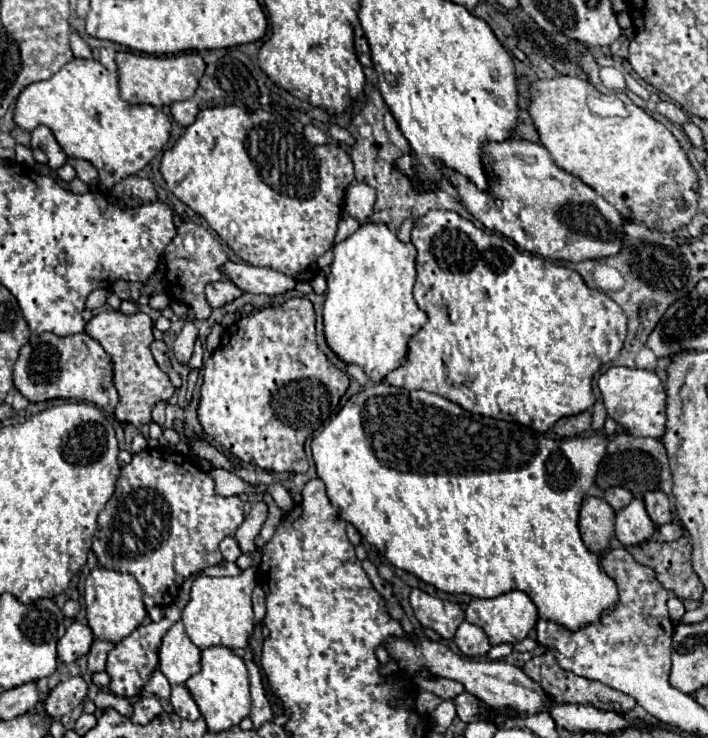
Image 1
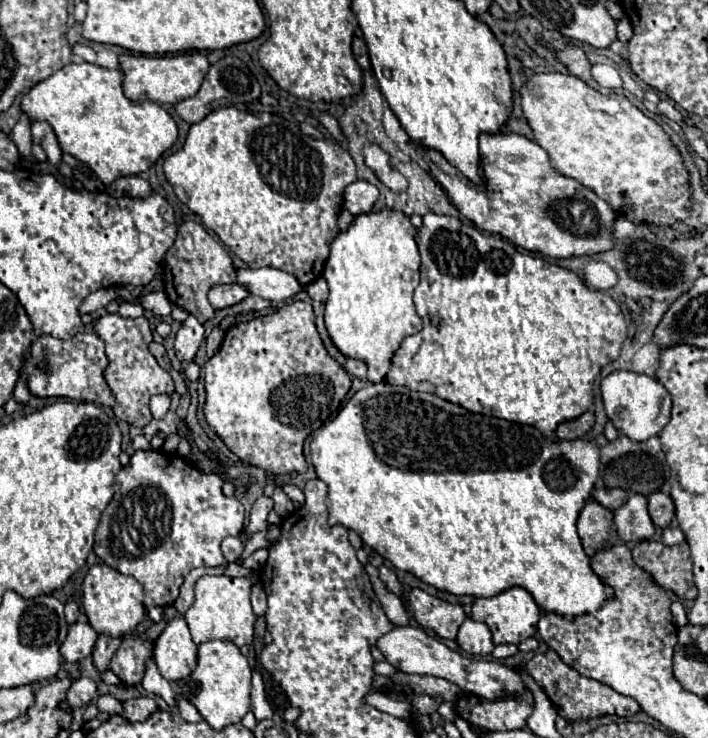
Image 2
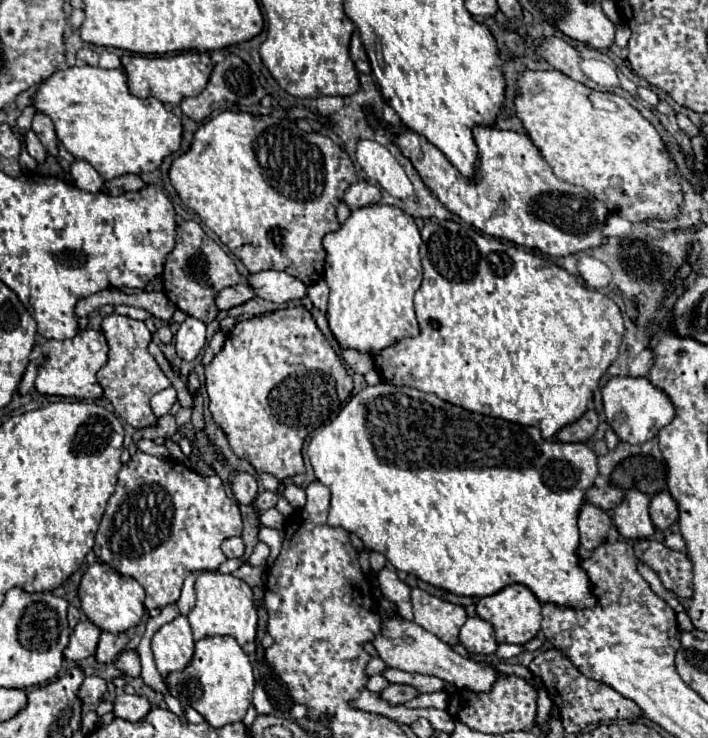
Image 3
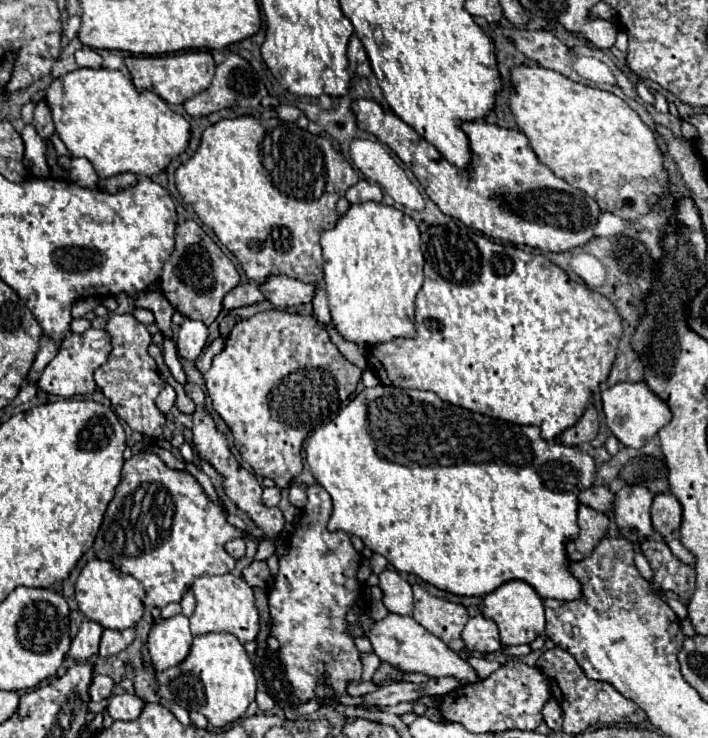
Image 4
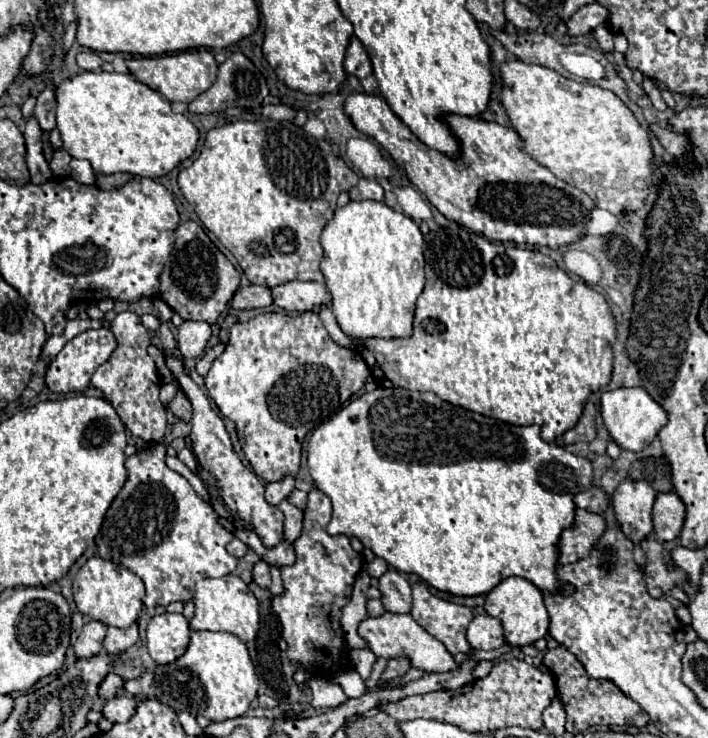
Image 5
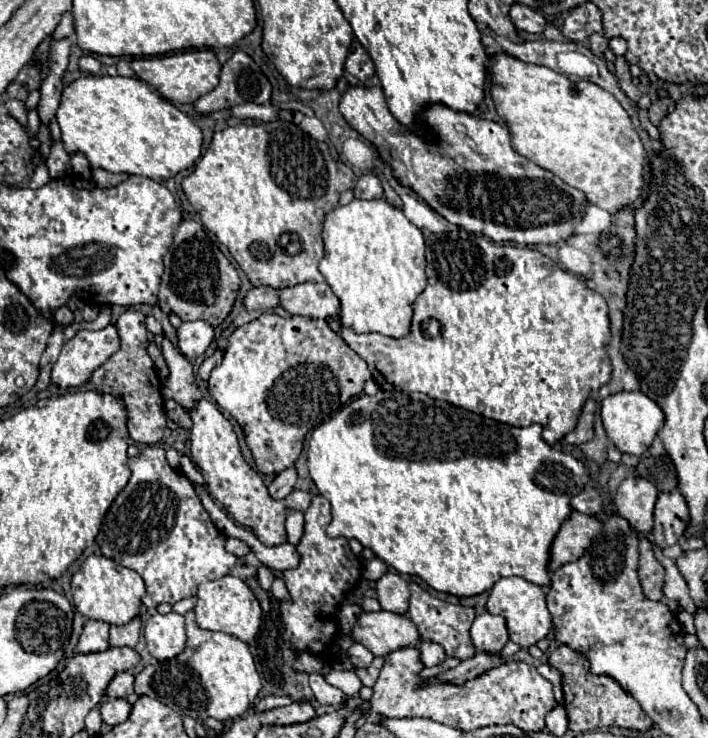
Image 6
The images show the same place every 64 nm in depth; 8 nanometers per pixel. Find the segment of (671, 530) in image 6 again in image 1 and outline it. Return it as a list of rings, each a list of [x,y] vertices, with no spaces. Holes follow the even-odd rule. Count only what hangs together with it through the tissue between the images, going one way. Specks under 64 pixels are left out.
[[[660,490],[646,492],[644,494],[644,506],[646,506],[646,512],[648,512],[648,516],[652,518],[652,522],[656,526],[672,522],[670,502],[668,502],[668,496],[664,492],[660,492]]]

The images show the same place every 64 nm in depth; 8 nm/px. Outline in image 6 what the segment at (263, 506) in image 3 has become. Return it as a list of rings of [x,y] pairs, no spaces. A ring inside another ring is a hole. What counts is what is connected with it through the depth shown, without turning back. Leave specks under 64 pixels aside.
[[[286,468],[268,486],[268,492],[270,492],[270,496],[274,500],[282,500],[282,498],[286,498],[294,490],[294,482],[296,482],[296,468]]]

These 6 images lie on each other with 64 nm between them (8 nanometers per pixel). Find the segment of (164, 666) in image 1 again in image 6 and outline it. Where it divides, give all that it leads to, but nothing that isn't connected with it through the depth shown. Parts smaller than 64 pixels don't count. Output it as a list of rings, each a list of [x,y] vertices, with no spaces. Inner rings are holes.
[[[170,612],[166,616],[154,614],[146,622],[144,636],[148,650],[156,660],[170,660],[178,656],[186,646],[184,616],[176,612]]]

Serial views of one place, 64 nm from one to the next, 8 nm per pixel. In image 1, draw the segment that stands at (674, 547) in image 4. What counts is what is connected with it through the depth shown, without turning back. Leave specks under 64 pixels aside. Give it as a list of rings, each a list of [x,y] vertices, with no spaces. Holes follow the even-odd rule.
[[[674,522],[662,524],[662,526],[658,528],[658,540],[660,540],[660,542],[672,542],[672,540],[680,538],[682,534],[684,534],[684,530],[680,528],[680,524],[674,524]]]

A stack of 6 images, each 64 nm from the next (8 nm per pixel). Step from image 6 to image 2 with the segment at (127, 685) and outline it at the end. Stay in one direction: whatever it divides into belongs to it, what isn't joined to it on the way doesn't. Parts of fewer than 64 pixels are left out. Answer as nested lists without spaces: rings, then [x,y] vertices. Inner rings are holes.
[[[80,676],[70,684],[66,698],[60,702],[60,708],[64,710],[80,708],[80,704],[90,704],[94,696],[96,696],[96,682],[92,682],[86,676]]]

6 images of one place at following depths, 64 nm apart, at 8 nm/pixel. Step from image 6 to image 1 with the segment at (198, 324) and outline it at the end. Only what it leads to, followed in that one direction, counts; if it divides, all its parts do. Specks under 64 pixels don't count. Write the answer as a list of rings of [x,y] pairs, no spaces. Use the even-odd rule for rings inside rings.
[[[191,308],[188,310],[188,322],[184,326],[184,330],[180,332],[180,336],[176,338],[174,342],[174,358],[180,362],[180,364],[188,364],[190,356],[192,356],[192,350],[194,350],[194,340],[198,338],[198,330],[194,326],[194,313]]]

